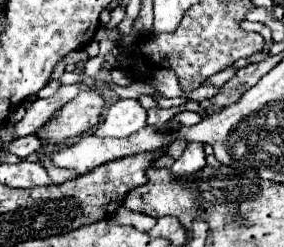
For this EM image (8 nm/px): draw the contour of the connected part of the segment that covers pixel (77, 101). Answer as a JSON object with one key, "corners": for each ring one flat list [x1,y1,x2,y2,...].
{"corners":[[83,90,77,98,73,98,73,102,67,102,61,110,57,110,57,114,37,130,37,136,53,142,81,136,99,124,103,104,103,94,97,90]]}

